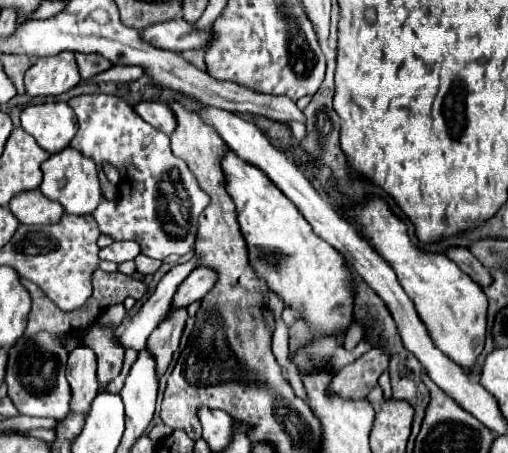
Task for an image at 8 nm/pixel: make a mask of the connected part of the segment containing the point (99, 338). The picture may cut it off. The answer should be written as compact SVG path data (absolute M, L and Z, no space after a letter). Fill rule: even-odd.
M99 325L91 327L83 335L83 343L91 347L97 355L97 379L101 385L99 389L105 391L105 387L119 375L125 351L113 339L113 329L103 329Z

